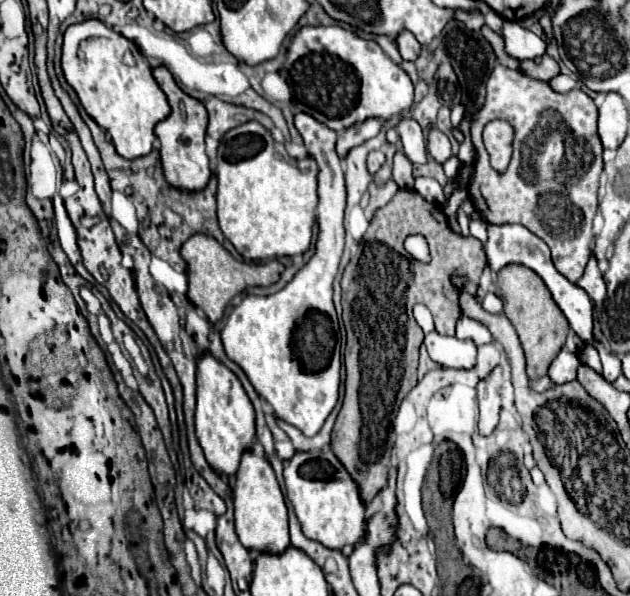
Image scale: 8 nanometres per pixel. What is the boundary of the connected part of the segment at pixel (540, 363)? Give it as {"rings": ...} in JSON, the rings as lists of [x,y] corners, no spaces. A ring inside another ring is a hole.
{"rings":[[[518,264],[504,266],[498,272],[494,286],[496,286],[496,294],[504,302],[506,318],[512,322],[512,326],[520,336],[520,342],[526,354],[528,376],[532,380],[546,376],[548,366],[552,364],[552,360],[558,356],[560,348],[566,342],[566,336],[570,330],[566,316],[562,314],[562,310],[558,310],[558,306],[554,306],[554,298],[550,298],[550,290],[542,286],[542,278],[538,278],[538,274],[534,274],[534,270],[526,266],[518,266]]]}

